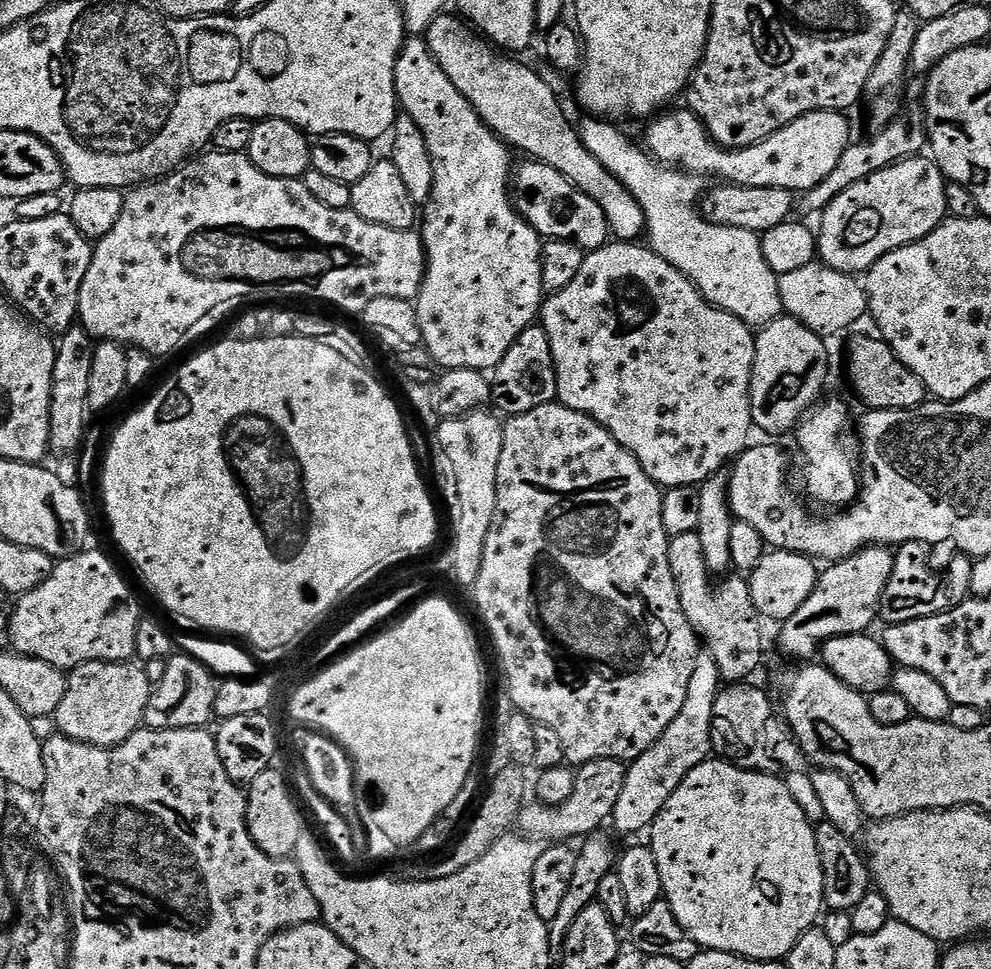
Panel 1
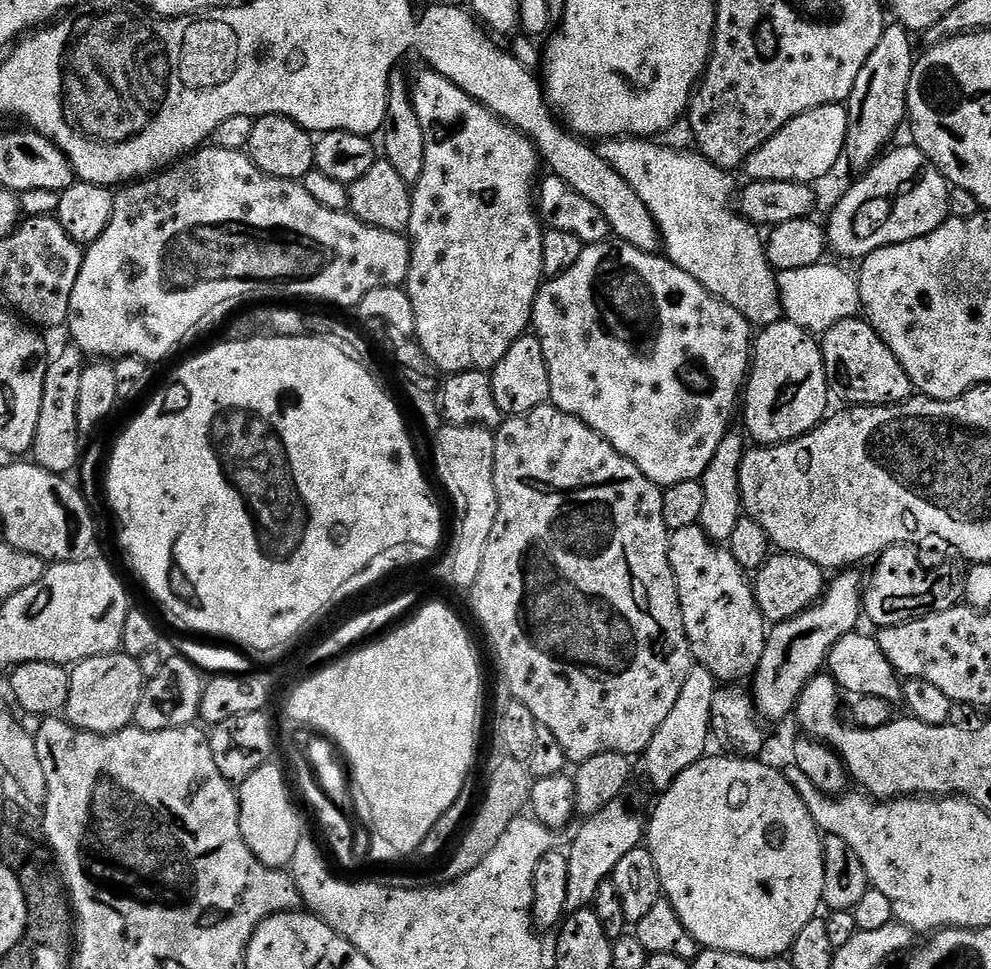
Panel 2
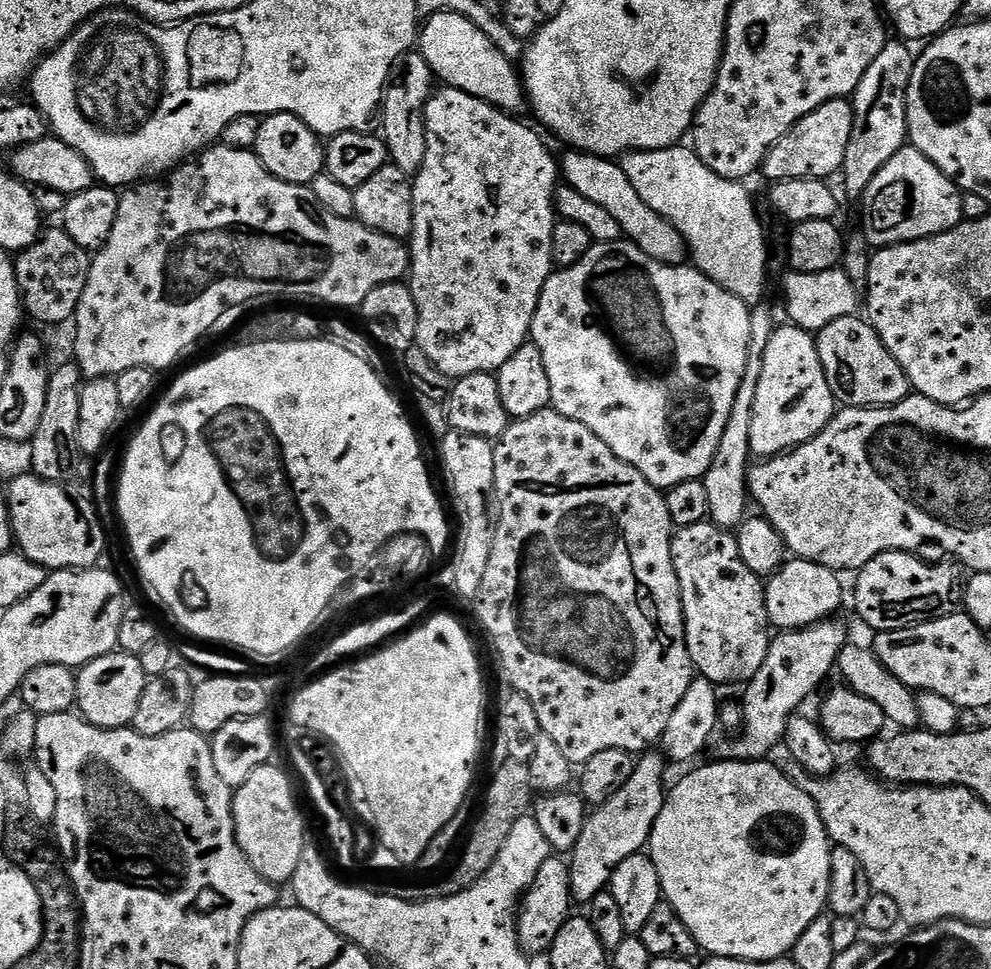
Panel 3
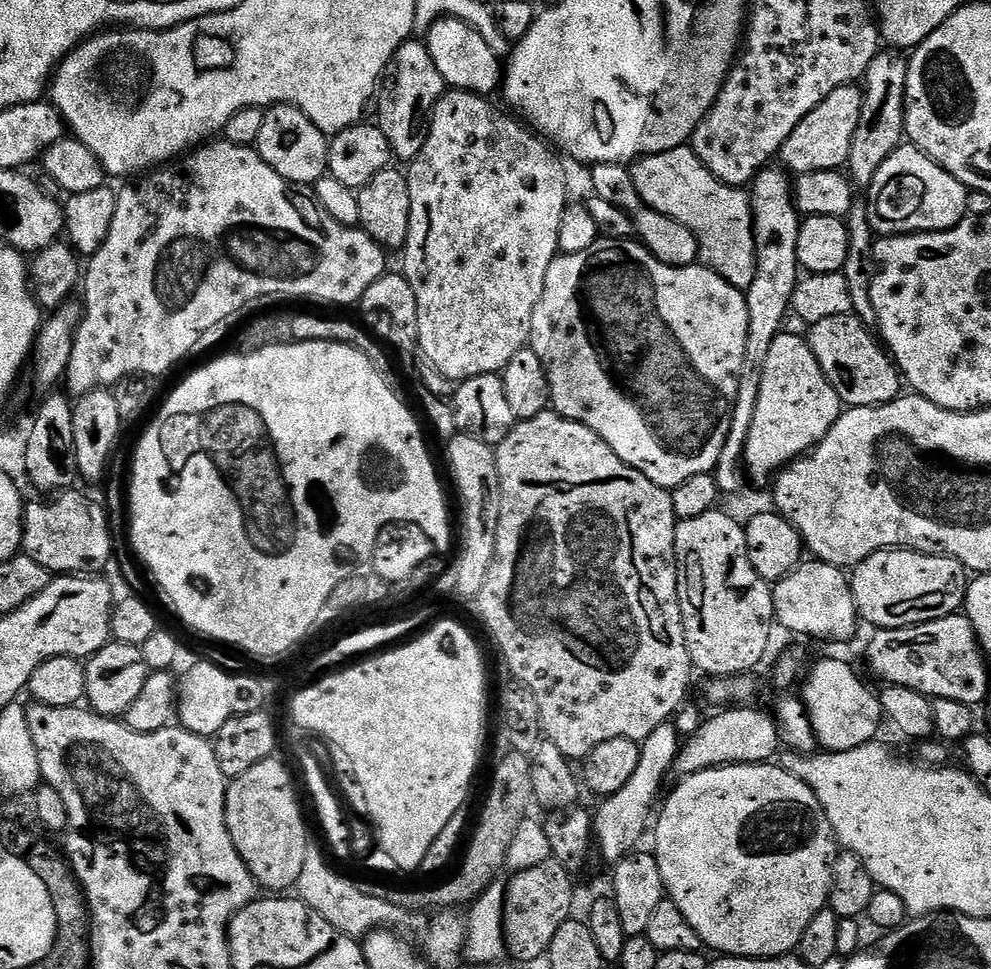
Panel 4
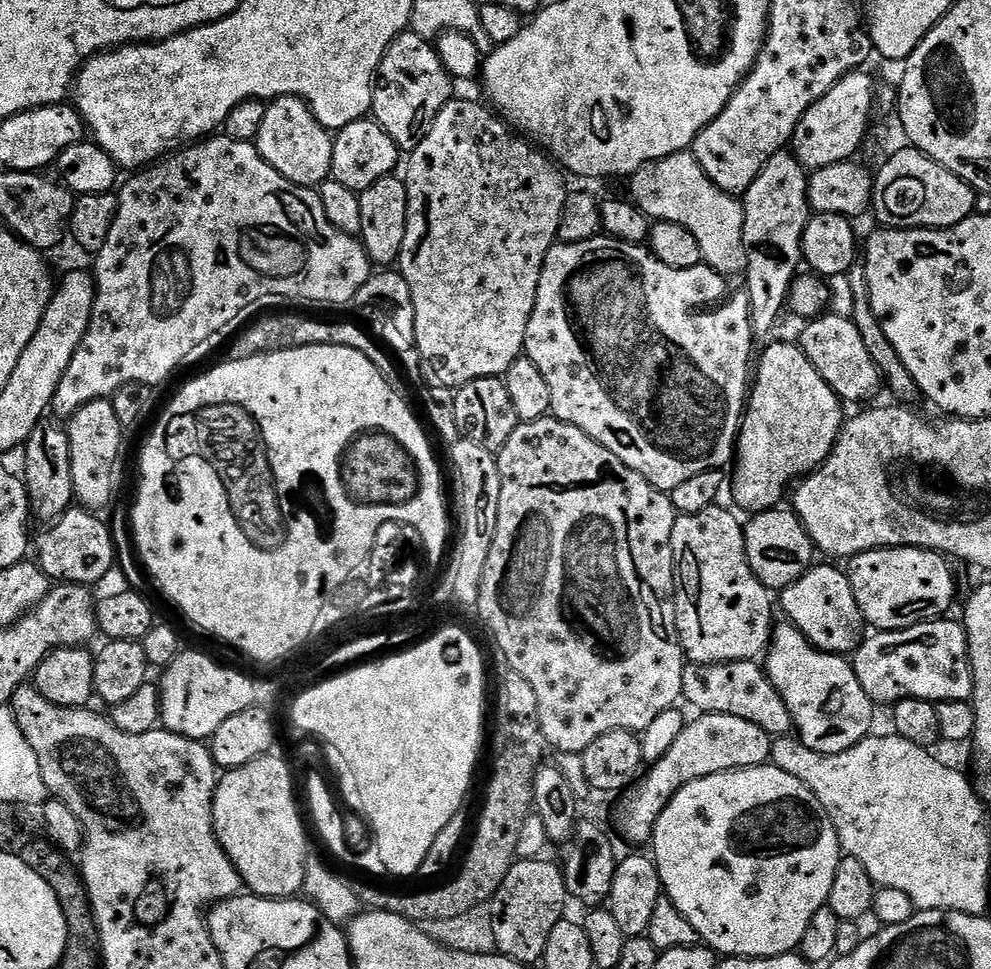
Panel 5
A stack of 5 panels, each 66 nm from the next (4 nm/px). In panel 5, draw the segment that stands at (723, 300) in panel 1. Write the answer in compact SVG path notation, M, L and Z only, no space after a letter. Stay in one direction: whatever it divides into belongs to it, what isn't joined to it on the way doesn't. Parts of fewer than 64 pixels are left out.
M691 151L670 154L642 166L630 177L631 199L653 222L665 220L686 226L700 247L703 263L725 278L733 278L748 266L744 245L744 206L733 193L723 192L702 170Z

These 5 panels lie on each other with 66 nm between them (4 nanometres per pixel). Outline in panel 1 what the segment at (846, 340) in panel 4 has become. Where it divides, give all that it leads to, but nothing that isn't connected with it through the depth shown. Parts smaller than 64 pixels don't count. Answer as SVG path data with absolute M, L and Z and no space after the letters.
M856 336L848 344L848 380L869 409L906 410L925 403L924 383L902 363L882 338Z

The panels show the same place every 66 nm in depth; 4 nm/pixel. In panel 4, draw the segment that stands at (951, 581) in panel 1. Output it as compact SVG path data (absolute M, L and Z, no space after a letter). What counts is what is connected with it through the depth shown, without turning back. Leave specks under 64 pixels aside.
M884 548L881 552L870 554L870 558L866 558L862 563L857 564L850 572L850 583L852 585L852 593L854 594L854 602L856 610L861 621L864 620L868 624L873 624L873 629L881 628L909 628L915 624L929 624L935 620L941 620L947 616L955 616L964 607L964 599L966 598L966 590L968 589L968 581L970 573L964 567L962 562L958 562L953 556L943 554L929 554L927 552L914 552L907 548Z

